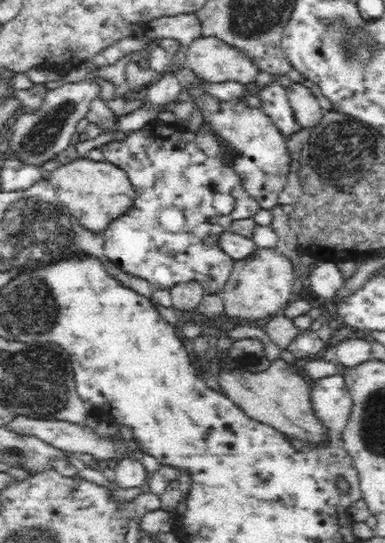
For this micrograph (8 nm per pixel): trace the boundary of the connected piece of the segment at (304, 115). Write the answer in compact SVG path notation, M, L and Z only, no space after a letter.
M293 83L289 88L286 88L286 94L300 129L312 130L316 125L319 125L324 115L323 109L309 88L303 84Z

